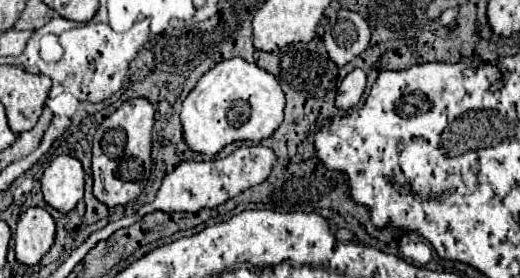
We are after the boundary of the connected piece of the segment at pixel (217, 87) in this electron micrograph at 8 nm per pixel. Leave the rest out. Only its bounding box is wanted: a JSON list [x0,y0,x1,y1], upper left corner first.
[180,57,284,155]

